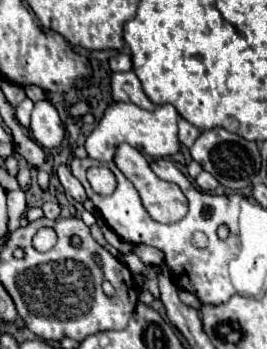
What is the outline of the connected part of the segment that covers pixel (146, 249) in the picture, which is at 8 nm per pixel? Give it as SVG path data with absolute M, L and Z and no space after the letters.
M135 244L133 246L133 252L139 256L141 262L145 264L161 264L163 262L163 252L161 250L155 250L147 244Z

